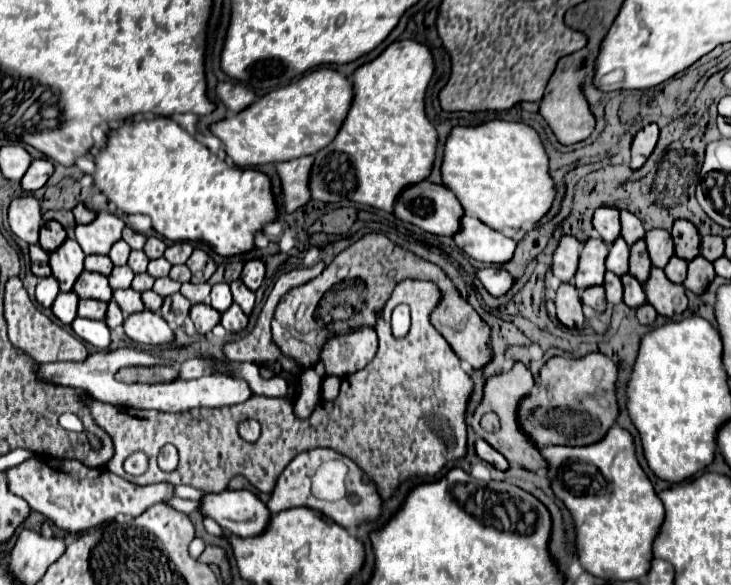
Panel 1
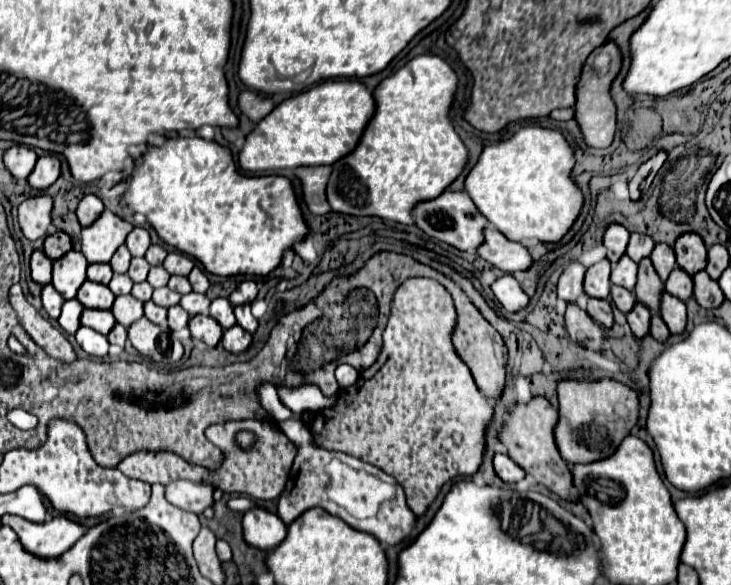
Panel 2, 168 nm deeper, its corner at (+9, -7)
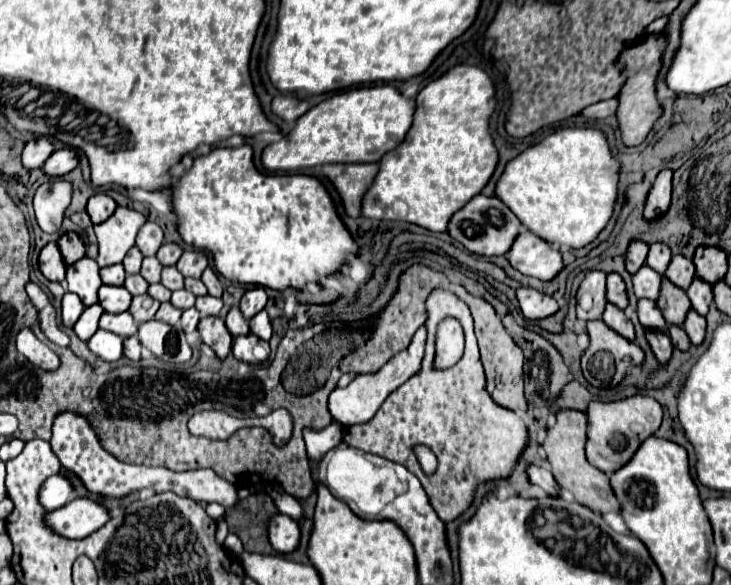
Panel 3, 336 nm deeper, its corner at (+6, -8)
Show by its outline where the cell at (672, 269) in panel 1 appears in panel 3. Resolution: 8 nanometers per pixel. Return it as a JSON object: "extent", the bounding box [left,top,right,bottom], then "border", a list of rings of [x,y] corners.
{"extent":[685,278,713,316],"border":[[[693,278],[693,284],[689,284],[689,288],[685,290],[685,294],[691,300],[691,308],[695,312],[699,312],[701,316],[707,314],[709,304],[713,302],[713,294],[711,294],[711,286],[699,278]]]}

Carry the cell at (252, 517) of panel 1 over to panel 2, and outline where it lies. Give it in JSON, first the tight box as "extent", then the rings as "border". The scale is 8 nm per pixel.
{"extent":[242,509,286,551],"border":[[[252,509],[244,513],[242,519],[244,525],[244,539],[264,551],[272,551],[278,547],[278,543],[286,537],[286,523],[278,519],[278,515],[266,511],[266,509]]]}

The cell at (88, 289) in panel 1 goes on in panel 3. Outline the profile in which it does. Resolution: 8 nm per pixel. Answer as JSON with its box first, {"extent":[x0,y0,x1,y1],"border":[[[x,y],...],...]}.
{"extent":[99,286,131,314],"border":[[[101,286],[99,288],[99,304],[105,312],[109,314],[119,314],[119,312],[125,312],[131,304],[131,294],[123,288],[123,286]]]}

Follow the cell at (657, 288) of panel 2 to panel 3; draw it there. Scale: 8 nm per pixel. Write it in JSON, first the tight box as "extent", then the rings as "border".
{"extent":[657,278,691,326],"border":[[[665,278],[665,284],[661,284],[661,296],[657,298],[657,308],[661,308],[661,314],[669,324],[681,326],[691,304],[685,292]]]}

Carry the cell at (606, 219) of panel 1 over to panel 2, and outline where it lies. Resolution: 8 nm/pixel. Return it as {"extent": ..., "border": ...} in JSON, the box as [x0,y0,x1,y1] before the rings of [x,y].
{"extent":[604,225,630,263],"border":[[[610,225],[604,233],[604,245],[608,249],[608,259],[612,263],[620,261],[620,257],[626,253],[626,247],[628,247],[628,241],[630,241],[630,231],[622,225]]]}

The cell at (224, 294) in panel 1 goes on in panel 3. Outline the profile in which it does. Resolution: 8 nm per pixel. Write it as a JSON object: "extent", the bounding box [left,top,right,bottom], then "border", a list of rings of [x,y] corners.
{"extent":[225,306,249,338],"border":[[[233,306],[233,308],[227,312],[225,324],[227,324],[227,328],[229,328],[229,332],[231,332],[231,336],[233,336],[233,338],[249,334],[249,324],[245,322],[245,318],[241,316],[241,312],[239,312],[239,308],[237,308],[237,306]]]}

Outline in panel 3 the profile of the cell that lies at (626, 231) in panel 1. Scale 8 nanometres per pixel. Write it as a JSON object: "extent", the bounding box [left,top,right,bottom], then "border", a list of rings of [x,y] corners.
{"extent":[646,244,671,274],"border":[[[649,244],[646,264],[653,270],[664,274],[671,260],[671,250],[667,244]]]}

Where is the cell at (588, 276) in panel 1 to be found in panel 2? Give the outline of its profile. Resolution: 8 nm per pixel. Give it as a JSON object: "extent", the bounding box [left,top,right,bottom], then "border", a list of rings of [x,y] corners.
{"extent":[584,259,610,299],"border":[[[602,259],[600,263],[588,267],[584,287],[590,297],[598,297],[598,299],[610,297],[610,263],[608,263],[608,259]]]}

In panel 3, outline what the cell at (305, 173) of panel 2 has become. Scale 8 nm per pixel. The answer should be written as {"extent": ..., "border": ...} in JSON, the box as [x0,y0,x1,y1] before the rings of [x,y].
{"extent":[325,164,377,216],"border":[[[327,164],[325,178],[337,190],[347,216],[359,216],[359,200],[377,174],[377,164]]]}

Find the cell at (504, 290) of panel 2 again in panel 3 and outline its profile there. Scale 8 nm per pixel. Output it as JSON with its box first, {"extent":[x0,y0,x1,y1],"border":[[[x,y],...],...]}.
{"extent":[515,286,557,320],"border":[[[521,286],[515,290],[515,296],[517,296],[517,302],[519,302],[519,308],[523,312],[525,318],[529,320],[537,320],[537,318],[547,318],[551,314],[557,312],[557,302],[549,296],[545,296],[543,292],[535,290],[535,288],[527,288],[527,286]]]}

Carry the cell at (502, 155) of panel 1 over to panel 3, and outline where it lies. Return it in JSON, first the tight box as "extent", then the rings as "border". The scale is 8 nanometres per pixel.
{"extent":[495,128,619,248],"border":[[[561,128],[541,142],[529,146],[519,156],[505,164],[503,174],[495,184],[495,196],[513,210],[521,224],[541,236],[549,244],[563,244],[569,248],[583,248],[589,244],[611,218],[611,208],[617,198],[619,164],[613,160],[605,136],[595,128]]]}

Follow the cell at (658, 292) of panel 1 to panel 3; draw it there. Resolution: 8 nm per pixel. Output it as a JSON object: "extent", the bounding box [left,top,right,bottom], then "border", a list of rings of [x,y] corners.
{"extent":[683,310,705,344],"border":[[[689,310],[687,312],[687,318],[683,322],[683,330],[687,332],[691,344],[701,344],[703,338],[705,338],[705,318],[699,316],[695,310]]]}

